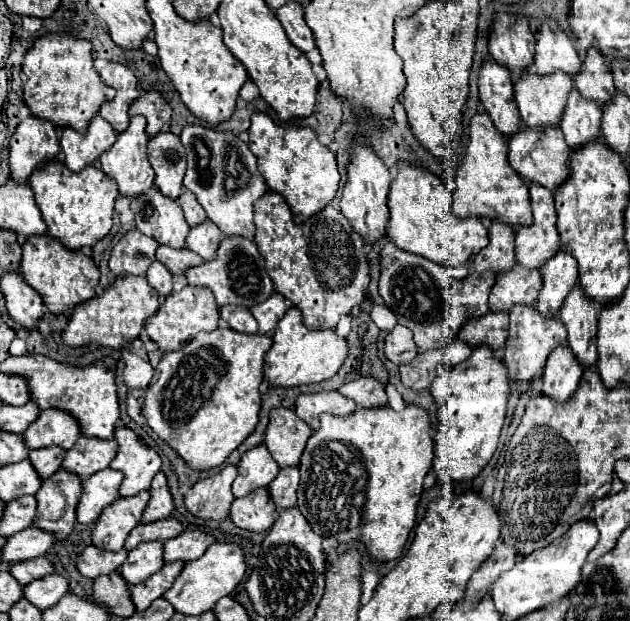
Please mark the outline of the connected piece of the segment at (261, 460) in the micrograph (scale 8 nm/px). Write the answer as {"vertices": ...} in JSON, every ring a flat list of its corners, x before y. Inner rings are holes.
{"vertices":[[258,445,250,451,246,451,238,463,238,477,234,479,232,491,236,497,242,497,250,493,252,489,266,487,276,475,280,467,274,461,272,453,266,445]]}

